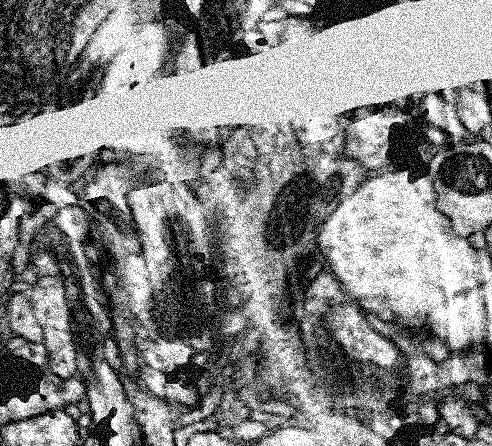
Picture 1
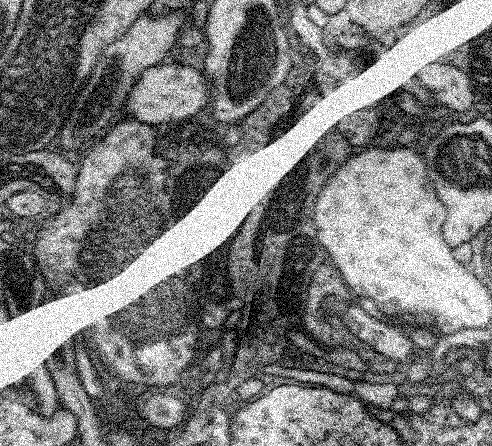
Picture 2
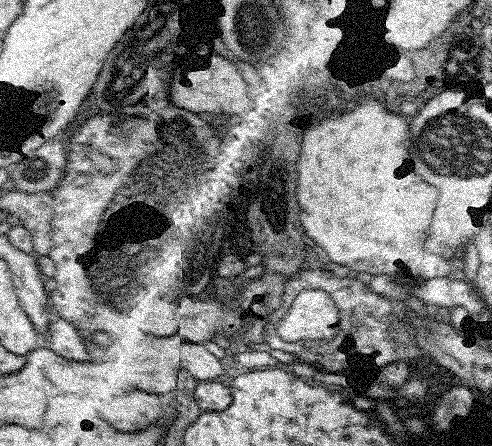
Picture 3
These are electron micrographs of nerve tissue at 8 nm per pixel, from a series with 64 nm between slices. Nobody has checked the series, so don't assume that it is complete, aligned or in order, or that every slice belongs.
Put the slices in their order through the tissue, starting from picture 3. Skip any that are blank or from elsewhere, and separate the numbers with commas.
3, 2, 1

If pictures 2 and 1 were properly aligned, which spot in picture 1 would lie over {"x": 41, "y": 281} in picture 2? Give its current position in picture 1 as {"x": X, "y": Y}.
{"x": 107, "y": 320}

